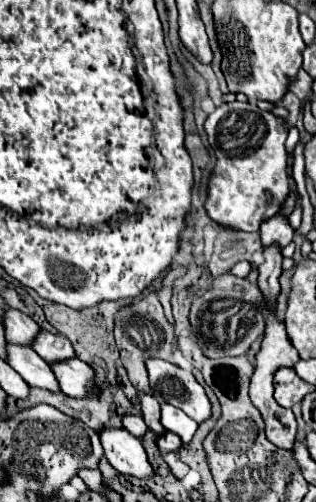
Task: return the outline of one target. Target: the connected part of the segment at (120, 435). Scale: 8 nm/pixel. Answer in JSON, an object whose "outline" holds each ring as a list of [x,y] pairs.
{"outline":[[[125,428],[105,430],[99,436],[105,450],[105,458],[117,472],[141,480],[151,478],[155,474],[143,448],[143,442],[139,438],[133,438],[133,434],[129,434]]]}

